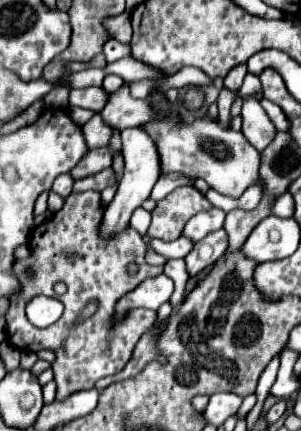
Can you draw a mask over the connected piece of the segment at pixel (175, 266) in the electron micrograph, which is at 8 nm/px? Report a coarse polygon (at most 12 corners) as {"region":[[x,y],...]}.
{"region":[[168,260],[164,274],[174,280],[170,306],[186,294],[188,276],[184,260]]}

